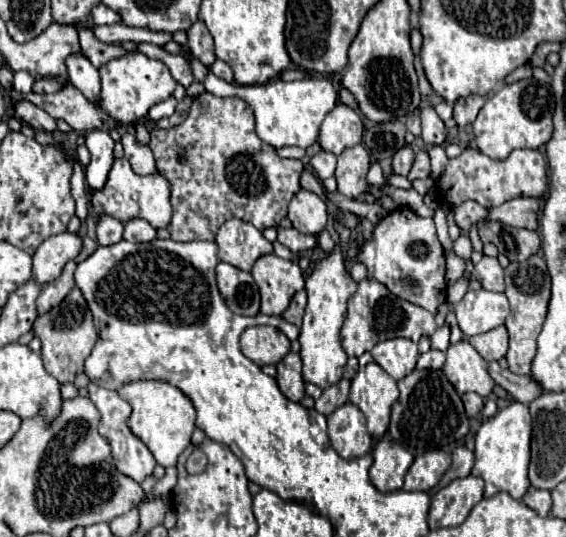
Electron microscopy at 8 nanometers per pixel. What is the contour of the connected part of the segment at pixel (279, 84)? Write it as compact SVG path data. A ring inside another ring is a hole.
M207 67L207 77L205 77L205 89L217 97L227 97L227 95L239 95L255 113L255 131L259 139L265 143L273 145L275 149L287 147L287 145L297 145L307 149L313 145L319 137L319 127L325 115L335 107L337 103L337 91L333 89L331 81L323 77L315 79L305 79L305 81L271 81L265 85L235 85L235 83L225 83L223 79L217 79L209 67Z

